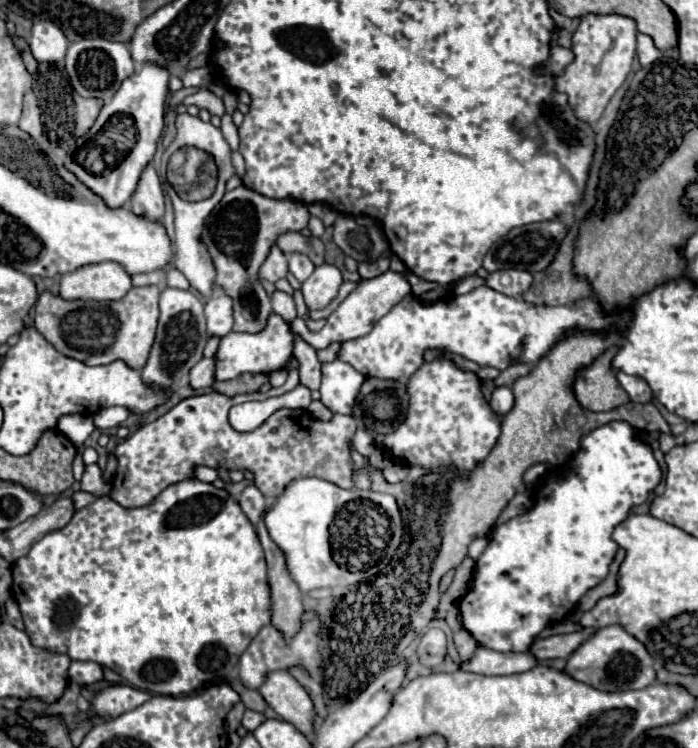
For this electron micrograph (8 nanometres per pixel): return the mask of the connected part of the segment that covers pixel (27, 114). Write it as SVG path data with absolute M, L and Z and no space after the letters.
M27 92L25 96L25 104L23 104L23 116L17 124L21 130L29 132L29 136L33 140L39 140L43 134L43 124L39 120L39 106L37 106L37 98L33 96L33 92Z

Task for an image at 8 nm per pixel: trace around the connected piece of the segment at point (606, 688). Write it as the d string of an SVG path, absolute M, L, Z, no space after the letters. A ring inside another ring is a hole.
M605 626L593 632L569 656L563 672L601 692L641 690L655 682L655 670L651 668L651 656L647 648L639 640L629 636L621 626Z

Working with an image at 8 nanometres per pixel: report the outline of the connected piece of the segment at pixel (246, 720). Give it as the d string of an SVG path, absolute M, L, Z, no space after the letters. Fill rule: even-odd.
M245 710L241 724L243 724L243 726L249 730L249 732L253 732L253 730L255 730L257 726L261 726L265 720L267 720L267 716L265 716L265 714L255 712L255 710Z

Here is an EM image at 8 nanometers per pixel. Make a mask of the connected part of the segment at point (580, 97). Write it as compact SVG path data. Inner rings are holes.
M585 14L579 20L577 30L571 38L571 52L575 54L573 62L565 66L565 72L561 76L555 76L555 90L565 92L569 96L569 106L573 108L575 116L581 122L595 124L615 90L625 82L633 58L635 58L635 22L627 16L611 14Z

